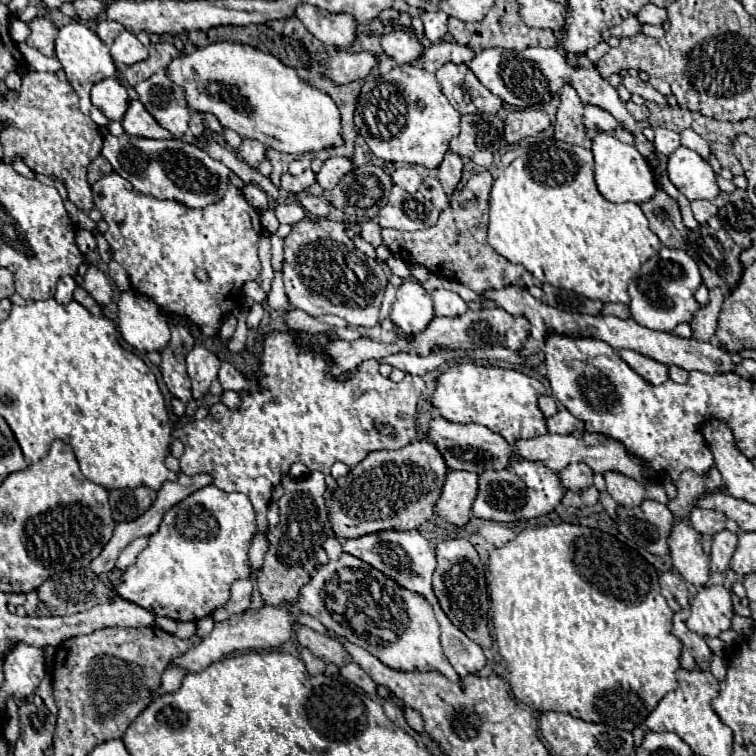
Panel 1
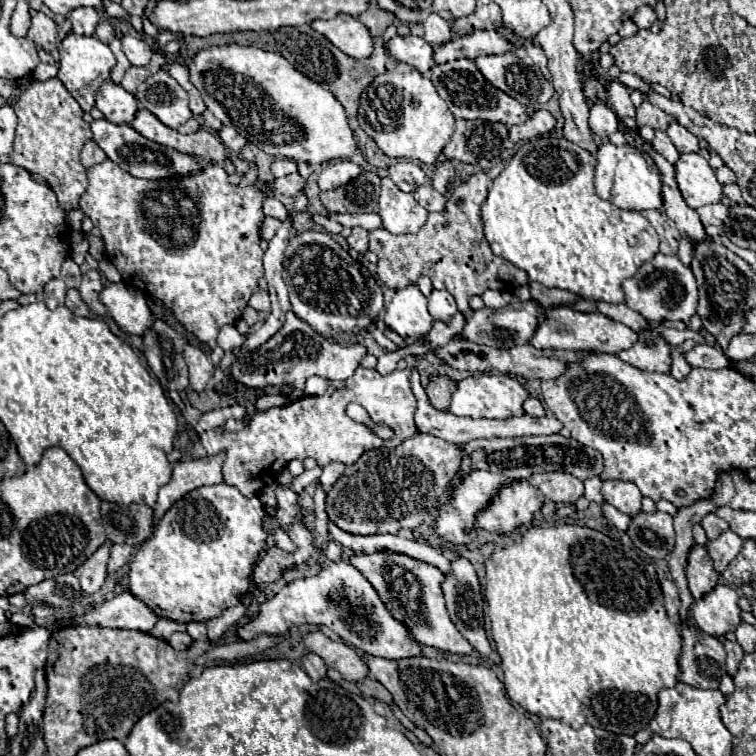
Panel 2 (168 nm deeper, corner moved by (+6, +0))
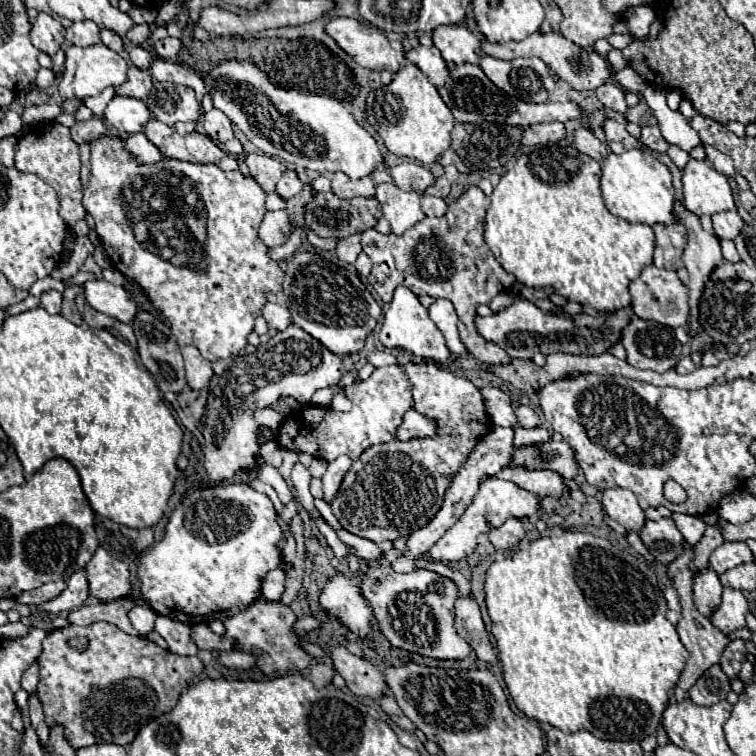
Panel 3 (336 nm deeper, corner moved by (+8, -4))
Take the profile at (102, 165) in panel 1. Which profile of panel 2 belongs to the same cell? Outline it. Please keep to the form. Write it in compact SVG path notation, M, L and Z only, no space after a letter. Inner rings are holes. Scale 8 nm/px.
M88 140L80 152L80 162L84 168L92 168L94 164L98 162L104 162L106 160L106 154L96 146L94 140Z

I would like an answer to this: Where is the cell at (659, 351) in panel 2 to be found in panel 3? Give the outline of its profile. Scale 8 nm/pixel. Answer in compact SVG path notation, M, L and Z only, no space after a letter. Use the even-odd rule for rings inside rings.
M634 318L622 332L622 344L628 354L626 360L642 370L666 372L682 354L682 344L678 342L674 328L642 318Z

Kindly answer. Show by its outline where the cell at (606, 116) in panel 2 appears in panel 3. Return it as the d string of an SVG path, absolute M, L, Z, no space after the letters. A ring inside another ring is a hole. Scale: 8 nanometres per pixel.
M606 120L606 122L604 122L604 132L606 132L606 140L608 140L608 142L620 142L620 144L624 144L624 148L628 148L628 150L638 146L638 140L636 140L632 134L628 134L628 130L624 128L624 124L620 124L620 122Z

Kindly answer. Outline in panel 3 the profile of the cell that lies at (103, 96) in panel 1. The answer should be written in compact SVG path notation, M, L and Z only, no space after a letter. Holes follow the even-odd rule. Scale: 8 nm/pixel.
M114 96L104 112L104 120L118 132L126 134L144 132L144 126L148 124L150 118L152 114L144 104L144 100L124 98L124 96Z

